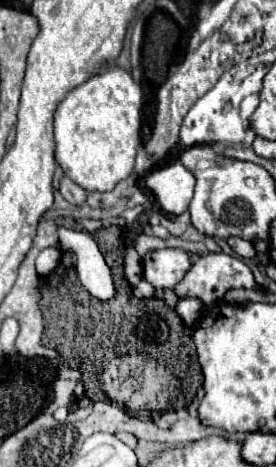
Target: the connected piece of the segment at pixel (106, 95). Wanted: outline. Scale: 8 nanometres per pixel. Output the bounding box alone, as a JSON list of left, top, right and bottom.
[55,67,141,191]

